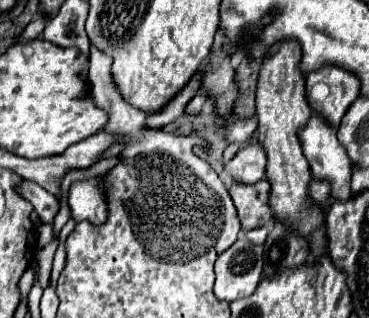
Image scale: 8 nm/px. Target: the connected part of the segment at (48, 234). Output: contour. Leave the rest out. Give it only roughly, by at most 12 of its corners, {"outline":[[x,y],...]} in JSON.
{"outline":[[42,223],[38,233],[38,245],[46,245],[54,239],[54,227]]}

